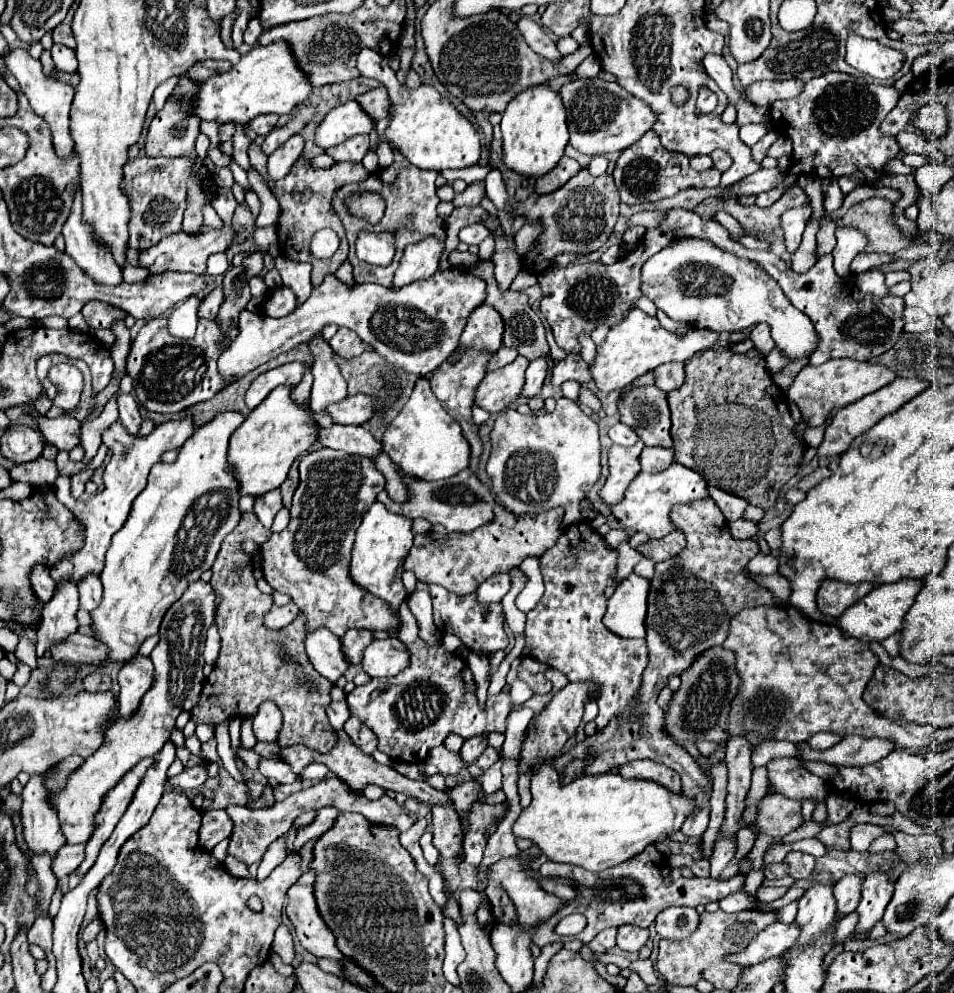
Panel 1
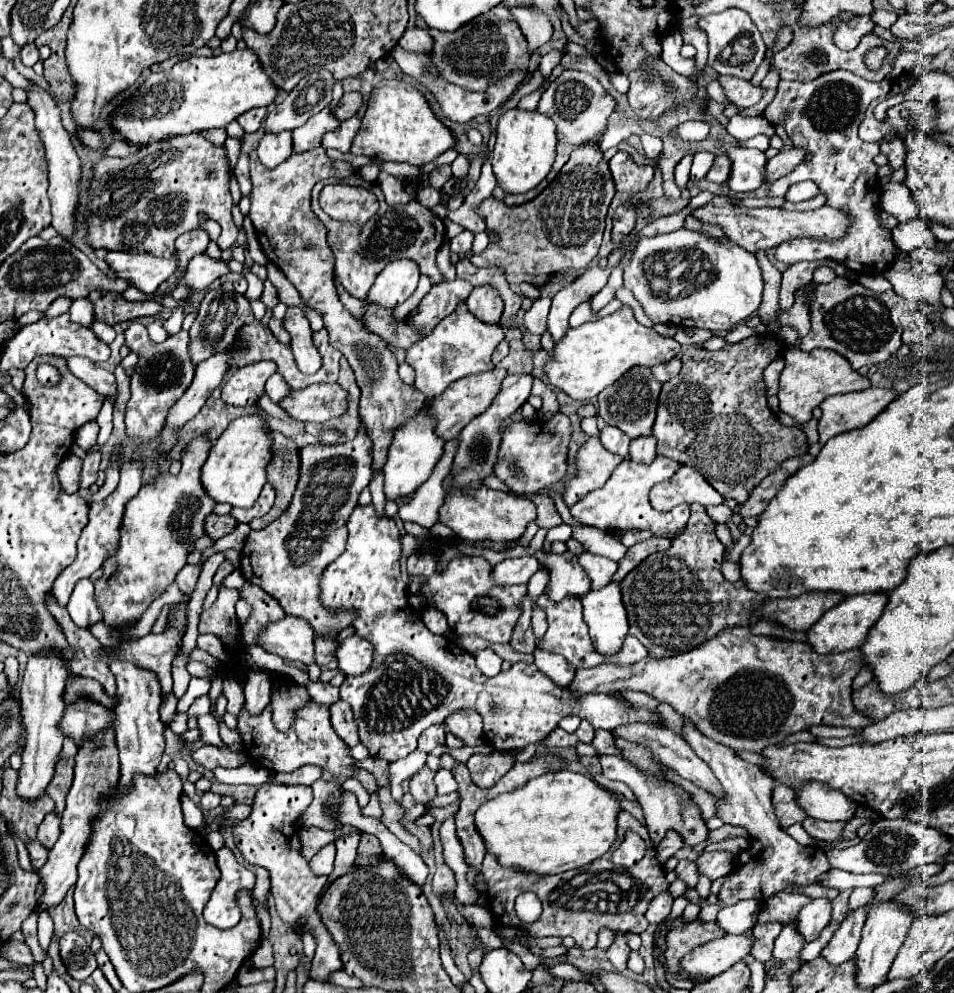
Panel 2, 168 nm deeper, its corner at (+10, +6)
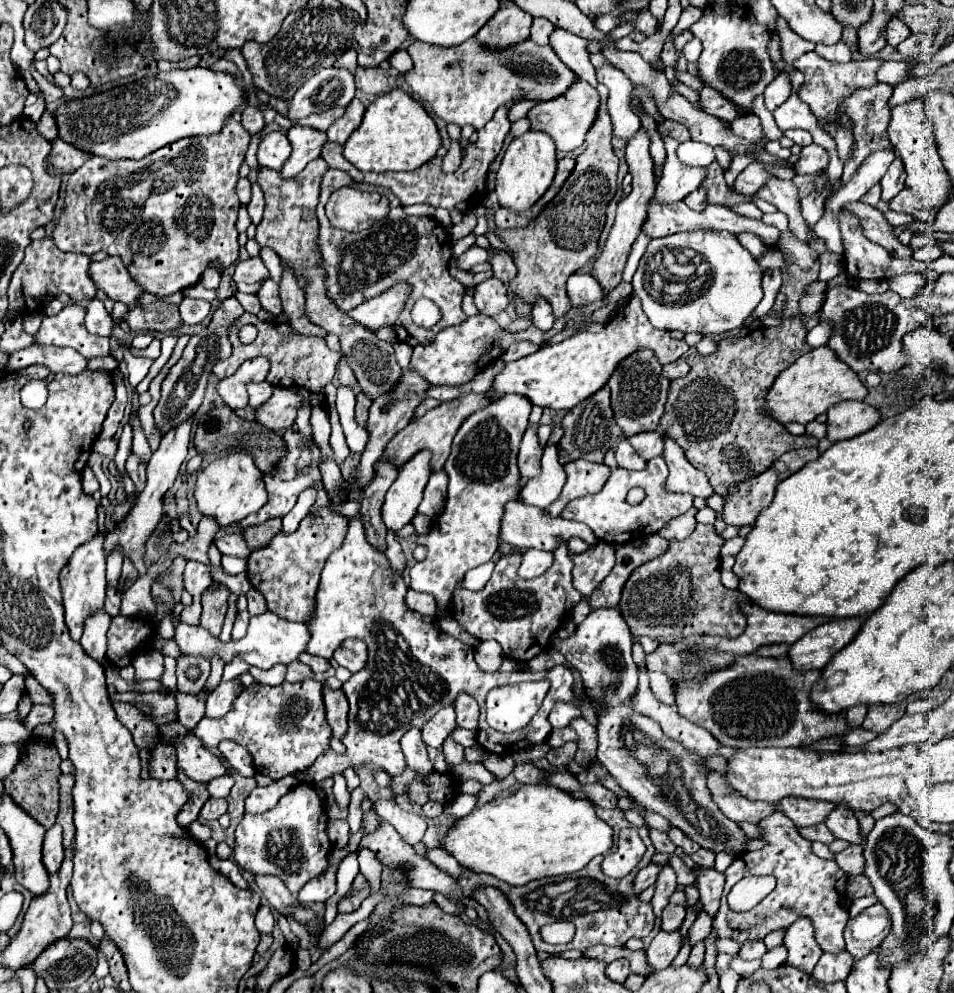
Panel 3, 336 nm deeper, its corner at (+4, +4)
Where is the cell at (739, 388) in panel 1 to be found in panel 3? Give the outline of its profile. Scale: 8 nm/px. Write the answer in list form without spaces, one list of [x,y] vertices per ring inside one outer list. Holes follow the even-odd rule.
[[[787,318],[781,326],[775,328],[755,328],[747,336],[729,336],[719,342],[719,350],[709,356],[701,356],[693,352],[687,358],[687,364],[691,366],[689,374],[683,378],[677,378],[671,382],[669,398],[665,404],[665,414],[659,422],[659,432],[663,436],[671,436],[683,450],[685,458],[701,472],[707,474],[709,484],[715,488],[719,496],[727,496],[731,484],[751,480],[751,476],[757,476],[765,472],[779,456],[783,456],[789,450],[795,448],[811,448],[817,446],[817,438],[809,434],[793,436],[789,434],[779,422],[771,420],[767,412],[763,412],[763,396],[767,396],[767,388],[771,388],[775,376],[783,372],[783,368],[789,368],[799,356],[809,352],[809,344],[805,342],[807,328],[801,322],[801,318]]]

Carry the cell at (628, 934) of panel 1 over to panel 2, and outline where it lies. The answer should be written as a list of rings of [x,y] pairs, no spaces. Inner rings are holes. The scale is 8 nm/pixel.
[[[615,934],[613,946],[607,950],[607,958],[613,964],[617,972],[623,972],[627,968],[627,958],[629,958],[629,946],[625,944],[625,934]]]

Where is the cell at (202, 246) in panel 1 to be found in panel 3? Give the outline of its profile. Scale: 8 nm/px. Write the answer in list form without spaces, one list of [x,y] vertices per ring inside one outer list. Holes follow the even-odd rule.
[[[109,256],[103,262],[93,262],[89,274],[95,280],[97,288],[105,290],[105,294],[113,300],[125,302],[129,308],[137,306],[141,294],[145,294],[145,288],[139,288],[139,284],[131,280],[131,274],[127,272],[119,256]]]

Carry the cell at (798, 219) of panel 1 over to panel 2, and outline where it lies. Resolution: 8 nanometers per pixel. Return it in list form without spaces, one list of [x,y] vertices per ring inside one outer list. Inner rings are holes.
[[[835,70],[829,74],[823,74],[821,78],[815,78],[813,82],[779,82],[779,90],[775,100],[767,106],[765,110],[765,118],[771,124],[777,124],[783,120],[783,114],[787,112],[785,118],[785,130],[789,134],[789,138],[793,140],[793,144],[797,148],[805,148],[809,150],[809,158],[805,158],[805,162],[801,166],[797,166],[797,170],[793,170],[793,174],[787,174],[785,178],[777,180],[771,184],[771,192],[769,196],[784,197],[789,186],[801,182],[801,180],[813,180],[819,188],[821,194],[827,198],[827,206],[837,208],[841,212],[845,212],[851,220],[847,232],[843,238],[839,240],[821,240],[821,238],[795,238],[789,240],[781,246],[777,246],[775,250],[775,258],[779,262],[785,264],[795,264],[795,262],[803,262],[803,260],[823,260],[823,258],[831,258],[841,262],[843,266],[847,266],[849,270],[861,272],[861,274],[883,274],[891,264],[893,264],[893,250],[895,250],[895,242],[891,238],[885,238],[885,230],[881,230],[881,226],[877,226],[877,210],[879,210],[879,188],[877,188],[877,166],[873,162],[873,158],[880,154],[880,142],[869,144],[865,140],[861,140],[857,136],[857,128],[859,122],[865,116],[865,108],[869,106],[871,100],[875,100],[877,96],[887,96],[891,90],[891,86],[887,86],[887,80],[881,82],[867,82],[847,70]]]

